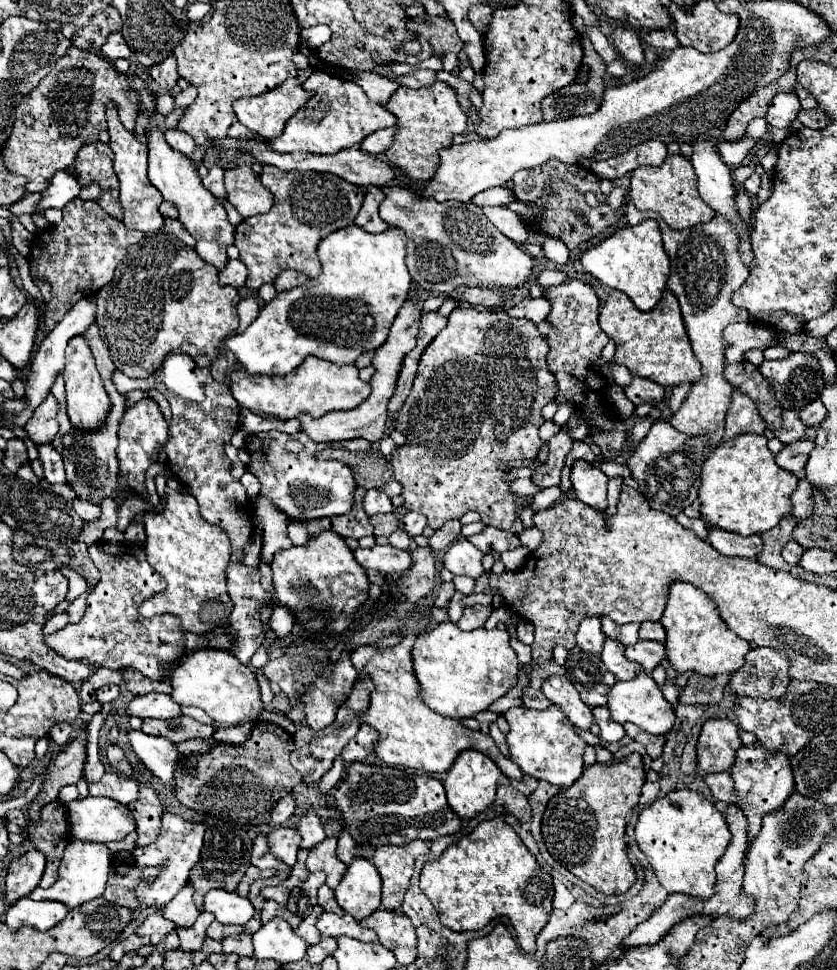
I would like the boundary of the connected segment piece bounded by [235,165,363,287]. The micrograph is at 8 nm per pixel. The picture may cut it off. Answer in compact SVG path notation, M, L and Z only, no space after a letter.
M263 165L259 179L273 193L275 203L269 213L249 217L235 229L239 259L249 269L245 285L261 287L265 283L273 283L285 269L303 271L309 277L317 277L321 273L321 261L317 257L319 241L355 221L363 195L355 185L329 173L281 171L273 165Z

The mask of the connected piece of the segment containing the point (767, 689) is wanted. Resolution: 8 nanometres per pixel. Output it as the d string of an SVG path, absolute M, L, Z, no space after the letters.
M751 649L745 657L745 665L733 673L731 689L737 695L749 697L783 697L789 685L787 663L779 663L779 653L775 649Z

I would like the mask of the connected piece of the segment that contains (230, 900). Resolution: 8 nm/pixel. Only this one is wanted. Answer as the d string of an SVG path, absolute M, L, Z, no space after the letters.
M211 889L205 895L203 909L211 911L223 925L245 925L255 913L247 897L241 897L237 891L227 889Z

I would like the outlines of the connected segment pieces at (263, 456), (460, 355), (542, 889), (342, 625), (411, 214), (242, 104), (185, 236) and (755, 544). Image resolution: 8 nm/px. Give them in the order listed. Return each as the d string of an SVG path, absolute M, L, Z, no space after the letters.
M279 431L257 433L249 437L247 451L251 455L251 463L247 469L259 477L261 495L269 497L291 519L317 519L349 513L353 507L353 493L357 489L351 467L343 461L315 461L315 451L327 445L309 441L303 433L295 433L293 437L305 445L301 453L287 451L285 443L291 437Z
M453 309L447 327L423 351L413 389L393 421L393 429L407 437L405 445L397 447L389 457L393 477L403 485L401 495L407 511L423 513L433 529L439 529L449 519L459 519L465 511L477 511L485 525L513 535L525 531L519 509L533 503L533 497L515 497L505 475L511 461L533 461L539 453L539 427L545 423L541 409L557 397L557 381L547 367L547 353L547 339L531 319L515 319L507 311Z
M495 817L495 819L479 823L469 835L461 837L459 843L449 845L439 859L425 863L421 869L419 887L429 897L429 901L435 905L439 919L445 927L449 927L453 931L483 929L491 919L505 915L505 917L509 917L509 921L515 927L519 945L527 953L533 953L535 937L545 927L549 913L551 913L551 899L553 899L551 883L553 883L551 875L545 873L537 865L533 853L523 845L523 841L517 837L517 833L501 817Z
M321 531L315 537L309 537L305 545L277 551L271 569L277 601L287 605L297 615L297 621L313 633L343 633L353 621L353 613L357 613L357 609L369 599L369 579L363 567L355 561L355 555L347 547L345 539L335 531Z
M385 187L385 199L379 207L381 219L393 227L401 227L407 237L407 269L413 283L427 291L429 295L449 295L457 287L481 285L481 287L521 287L531 275L531 257L523 253L511 239L507 239L483 213L481 207L473 203L447 201L439 203L435 199L419 197L413 189Z
M293 77L293 79L287 79L283 81L279 87L267 91L267 93L261 93L261 95L255 95L255 97L241 97L237 101L233 101L233 109L237 113L237 119L249 127L251 133L259 135L259 137L265 137L265 139L275 139L281 135L285 123L289 117L293 117L297 113L299 107L303 107L307 101L309 101L311 93L307 93L301 83Z
M165 219L165 227L163 227L163 231L165 233L171 233L171 235L175 235L175 237L179 237L185 245L189 245L189 247L195 247L195 239L191 237L191 233L183 227L183 223L179 221L179 219Z
M719 527L709 529L709 543L727 557L749 557L753 559L761 551L761 537L747 535L741 537L737 533L729 533Z

